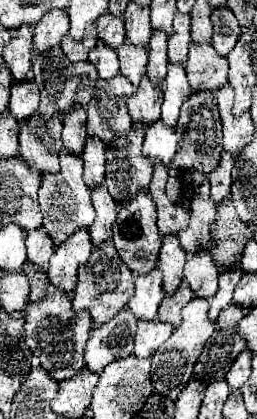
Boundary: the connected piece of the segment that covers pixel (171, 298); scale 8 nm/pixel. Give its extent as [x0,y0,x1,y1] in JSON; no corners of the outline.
[157,280,193,326]

